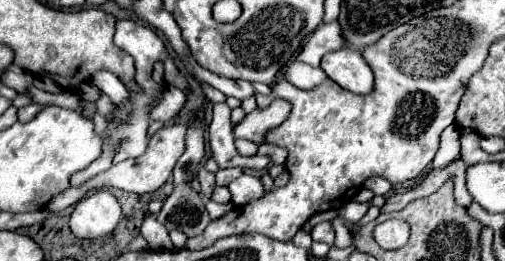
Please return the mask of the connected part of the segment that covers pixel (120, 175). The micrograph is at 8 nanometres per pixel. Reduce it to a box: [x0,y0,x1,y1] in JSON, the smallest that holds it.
[49,122,187,212]

